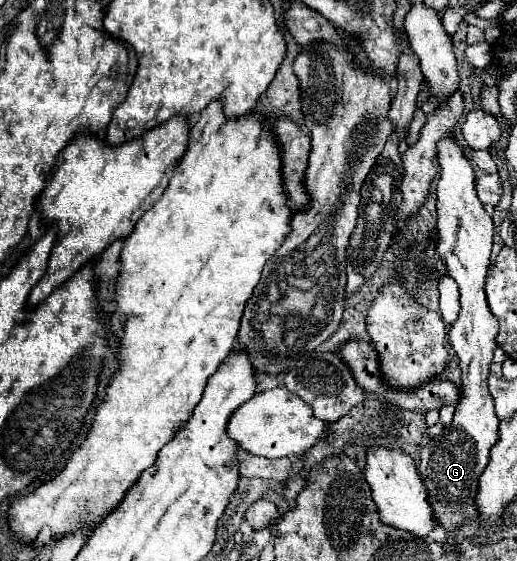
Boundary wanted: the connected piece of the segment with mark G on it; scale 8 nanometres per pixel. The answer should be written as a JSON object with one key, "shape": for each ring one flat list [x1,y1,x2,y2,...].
{"shape":[[444,138,442,144,438,144,438,164,440,164,440,180,438,180,438,244,436,244,436,254,438,258,446,264,448,274,456,280,460,288,460,316,452,324,448,332,448,342,454,348,454,352,460,358,460,368,462,368,462,404,458,404,452,424,442,430,440,436,430,440,424,450,422,450,422,462,418,466,422,480,426,480,426,486,430,488,430,504,434,504,434,512,438,512,438,524,444,526,446,530,458,530,462,524,468,524,476,518,476,506,474,498,478,492,478,478,482,470,488,464,488,452,498,440,498,416,494,414,494,402,486,386,486,378,490,374,490,364,492,364,492,354,498,336,498,320,492,316,488,304,486,304,486,294,484,294,484,284,486,284,486,272,490,266,490,252,492,252,494,225,492,218,484,212,484,206,480,198,476,196,476,182,474,182,474,170,470,162,464,158,462,148,454,144,454,140]]}

